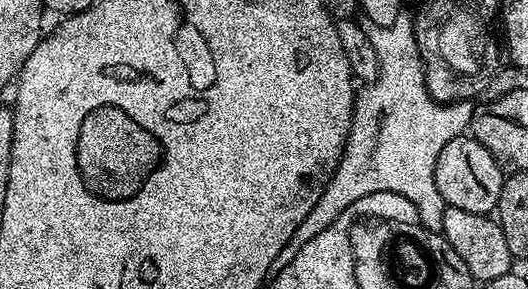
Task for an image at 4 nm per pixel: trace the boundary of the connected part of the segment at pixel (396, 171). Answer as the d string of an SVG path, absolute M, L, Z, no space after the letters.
M408 20L404 21L397 21L394 26L383 26L370 21L363 23L366 36L370 44L374 44L374 52L378 56L380 67L376 73L376 79L371 84L359 87L356 103L352 109L350 132L338 168L333 172L332 179L324 185L322 196L318 196L318 204L314 204L306 220L302 220L302 224L294 228L294 236L290 236L286 248L282 248L278 256L274 256L273 271L286 268L286 264L290 264L294 256L298 256L302 244L310 244L310 240L314 240L318 232L326 232L326 228L330 228L330 224L334 224L334 220L338 220L342 212L352 210L355 202L363 203L364 198L370 196L370 192L398 192L398 196L406 196L406 200L414 204L415 217L419 225L426 227L427 230L440 231L442 228L445 205L434 180L438 156L442 148L450 144L450 140L461 137L471 127L474 106L468 100L442 103L431 98L427 85L424 83L424 62L419 44L416 42L413 23Z

